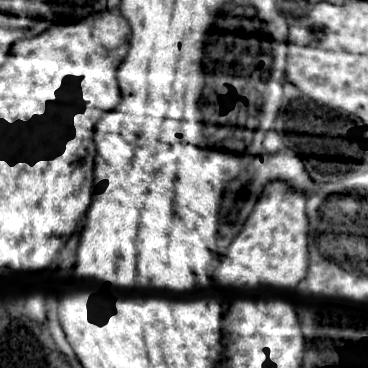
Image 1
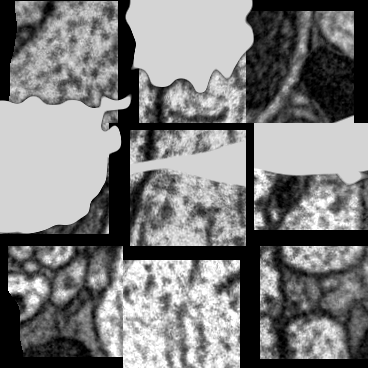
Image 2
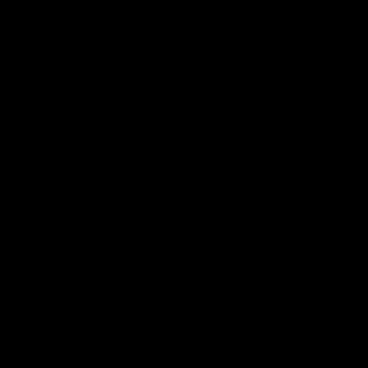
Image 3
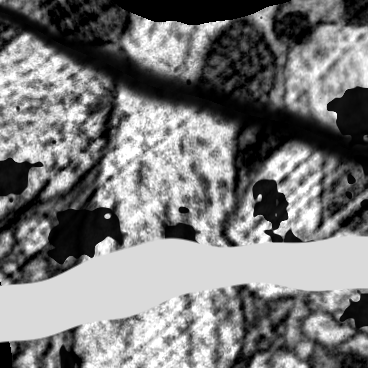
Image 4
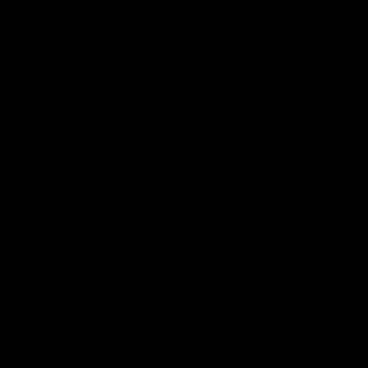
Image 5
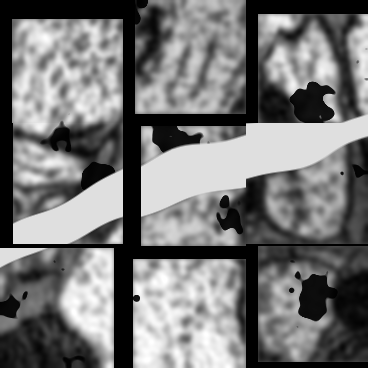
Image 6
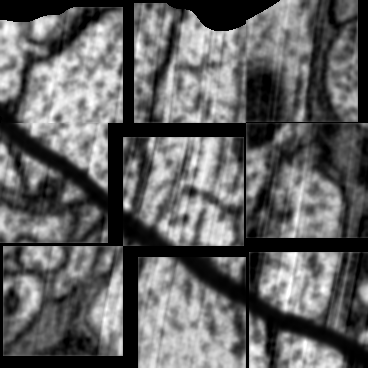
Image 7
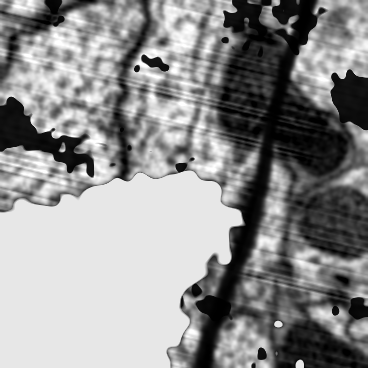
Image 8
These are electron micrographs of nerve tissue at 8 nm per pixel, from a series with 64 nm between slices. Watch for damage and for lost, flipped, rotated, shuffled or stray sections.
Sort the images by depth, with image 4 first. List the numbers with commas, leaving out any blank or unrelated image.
4, 1, 2, 8, 7, 6

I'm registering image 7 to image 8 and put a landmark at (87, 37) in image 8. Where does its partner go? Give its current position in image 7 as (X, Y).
(108, 58)

